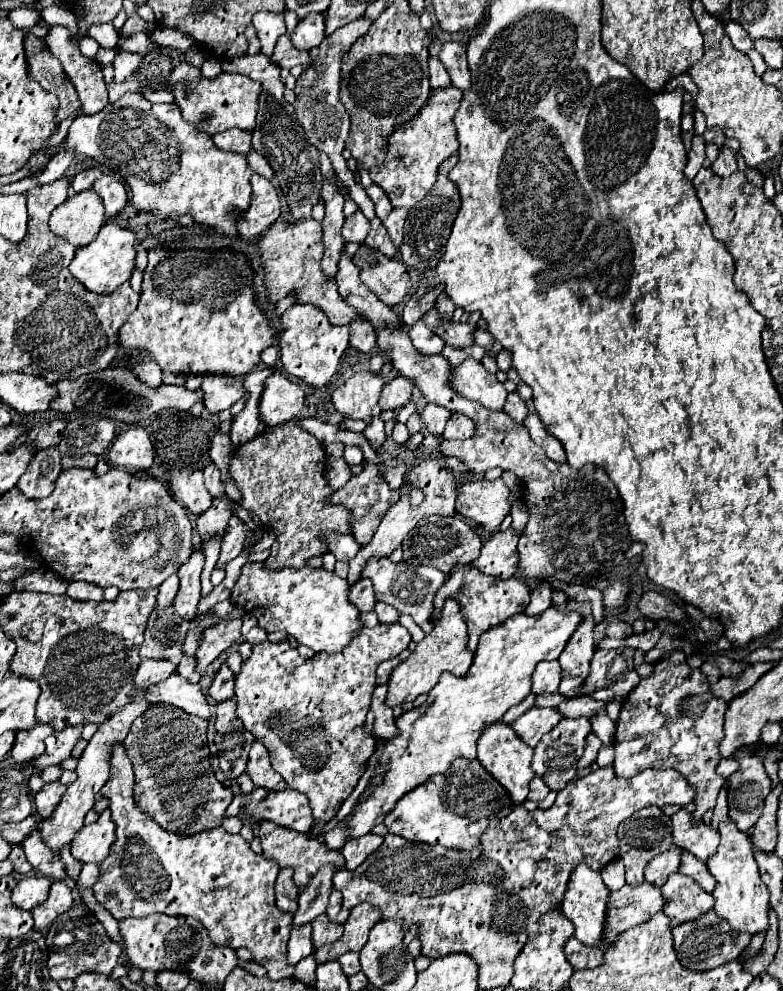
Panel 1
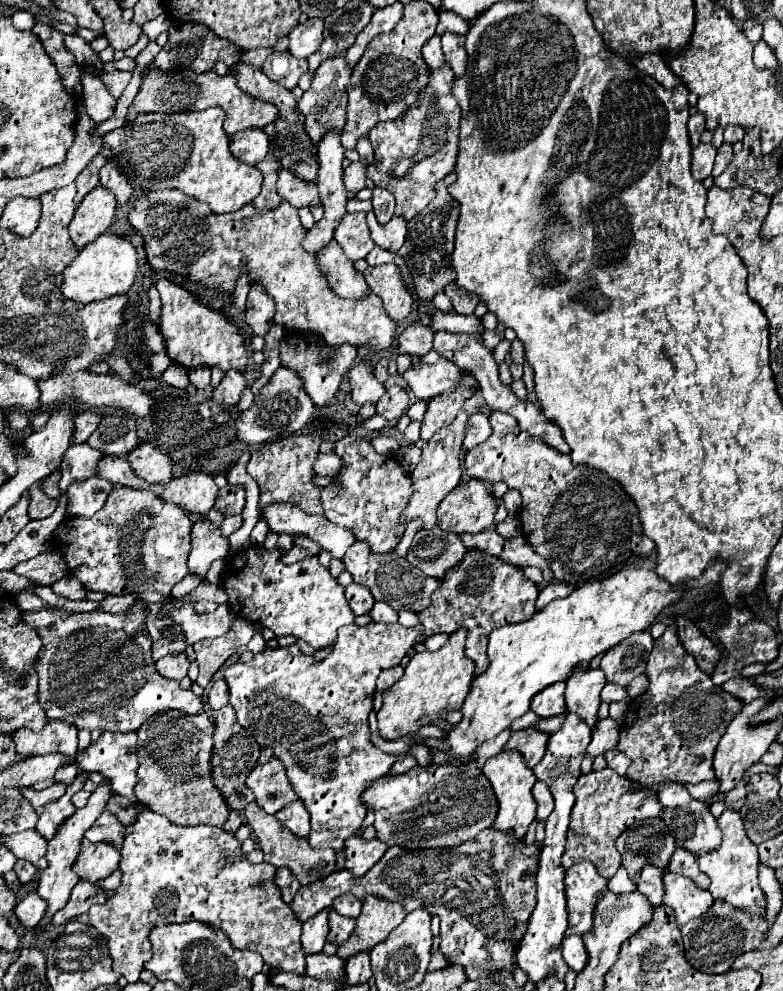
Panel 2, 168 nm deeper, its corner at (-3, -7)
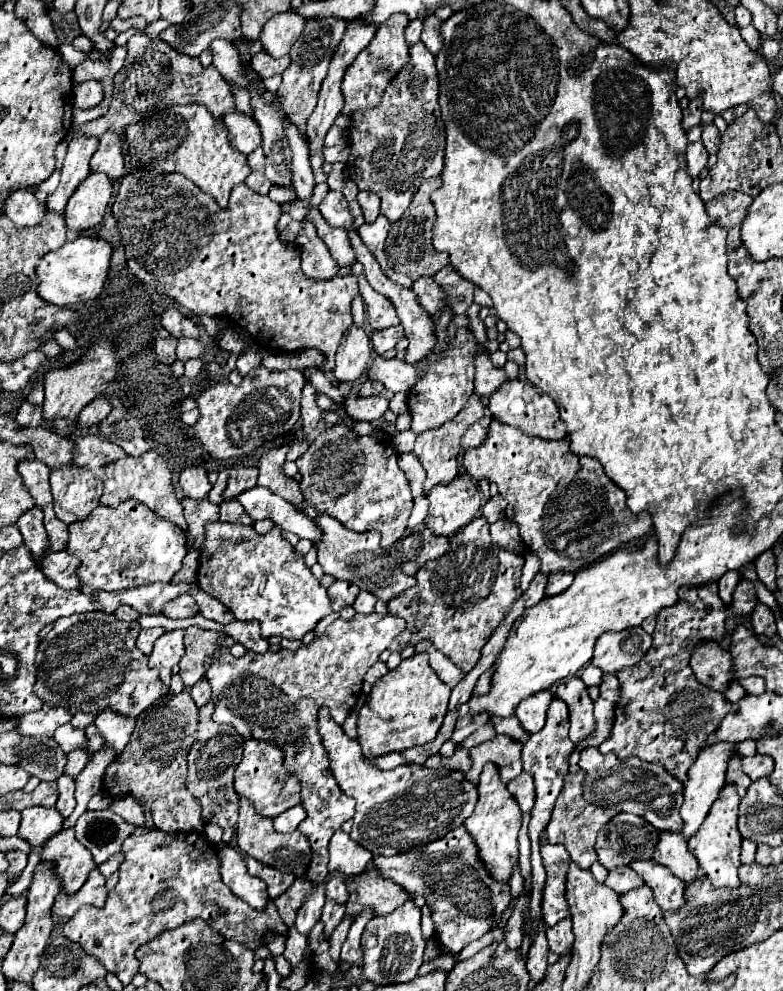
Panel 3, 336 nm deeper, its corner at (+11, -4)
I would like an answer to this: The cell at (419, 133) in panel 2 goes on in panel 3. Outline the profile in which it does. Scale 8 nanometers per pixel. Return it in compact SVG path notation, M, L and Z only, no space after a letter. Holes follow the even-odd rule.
M416 42L410 46L410 62L400 70L386 88L386 94L382 96L382 102L374 110L366 110L366 114L354 114L348 138L350 138L350 156L346 162L350 180L358 184L360 190L368 190L380 196L382 208L380 212L390 220L396 222L406 208L412 202L414 192L418 186L432 176L438 176L444 166L444 122L440 118L438 108L438 74L436 74L436 58L422 46L422 42Z

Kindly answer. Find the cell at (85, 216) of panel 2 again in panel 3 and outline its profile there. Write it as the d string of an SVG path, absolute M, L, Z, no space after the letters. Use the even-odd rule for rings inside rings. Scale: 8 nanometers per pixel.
M92 172L72 194L66 204L64 220L70 230L88 230L102 222L106 206L112 198L112 182L104 174Z

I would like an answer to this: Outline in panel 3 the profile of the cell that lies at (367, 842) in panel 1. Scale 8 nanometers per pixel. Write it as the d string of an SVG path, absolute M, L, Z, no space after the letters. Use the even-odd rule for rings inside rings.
M338 830L330 840L330 862L328 870L340 870L346 876L362 874L366 864L372 860L370 850L362 848L348 834Z

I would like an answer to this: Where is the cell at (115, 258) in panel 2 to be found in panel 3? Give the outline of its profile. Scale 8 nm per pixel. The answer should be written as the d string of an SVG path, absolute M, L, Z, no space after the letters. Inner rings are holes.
M78 236L74 242L66 242L60 250L48 252L38 268L36 274L40 278L38 294L52 304L58 306L74 306L78 302L94 300L102 294L108 270L112 260L112 244L102 238L90 238L90 236Z

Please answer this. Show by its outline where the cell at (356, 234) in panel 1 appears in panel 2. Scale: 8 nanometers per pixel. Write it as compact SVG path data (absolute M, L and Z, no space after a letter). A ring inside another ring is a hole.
M346 213L336 227L334 239L346 251L348 259L364 259L374 247L370 229L366 225L366 213Z

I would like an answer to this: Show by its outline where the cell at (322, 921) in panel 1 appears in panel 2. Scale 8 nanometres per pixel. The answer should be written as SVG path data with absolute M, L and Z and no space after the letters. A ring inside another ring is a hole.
M334 909L330 911L330 933L328 933L328 941L332 941L332 943L344 943L350 937L352 929L354 929L354 919L352 917L342 917Z

